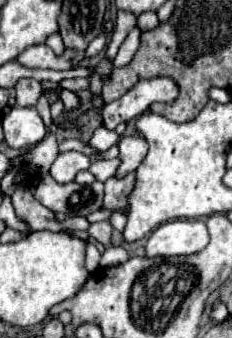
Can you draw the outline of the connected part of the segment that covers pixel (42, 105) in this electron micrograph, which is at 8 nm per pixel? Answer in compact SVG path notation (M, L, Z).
M41 95L39 97L39 101L35 103L35 109L37 109L37 113L41 115L41 119L47 123L47 127L51 125L51 113L49 113L49 101L47 101L47 97L45 95Z

